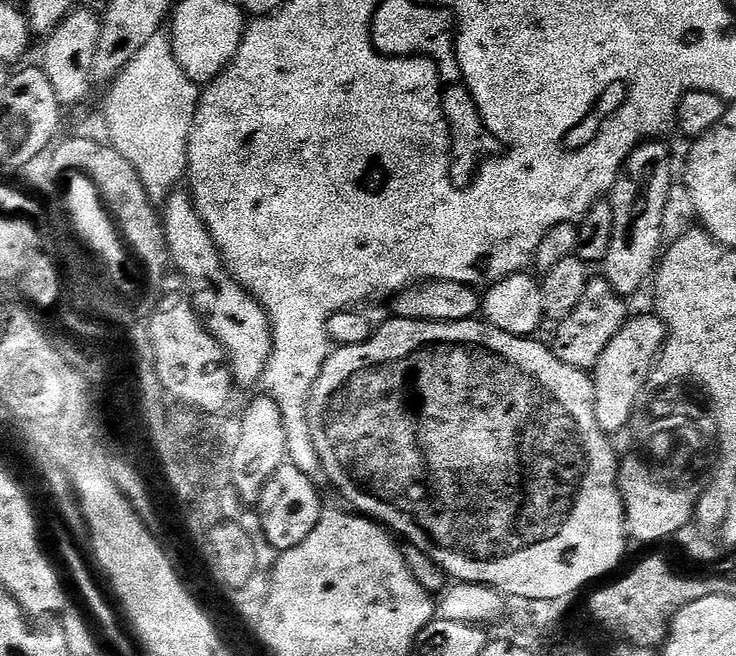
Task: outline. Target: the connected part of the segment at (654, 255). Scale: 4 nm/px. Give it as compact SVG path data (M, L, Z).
M659 139L650 140L637 146L624 164L624 171L610 193L610 203L614 210L614 238L610 238L610 250L602 262L603 279L614 286L619 296L629 298L640 288L645 287L655 273L658 261L665 247L664 215L668 212L668 199L672 196L672 156L668 148Z

